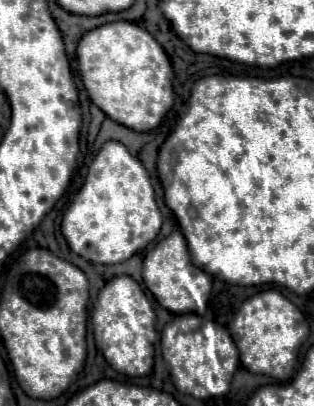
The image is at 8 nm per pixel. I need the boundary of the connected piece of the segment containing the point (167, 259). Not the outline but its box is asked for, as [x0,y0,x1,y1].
[142,231,212,315]

